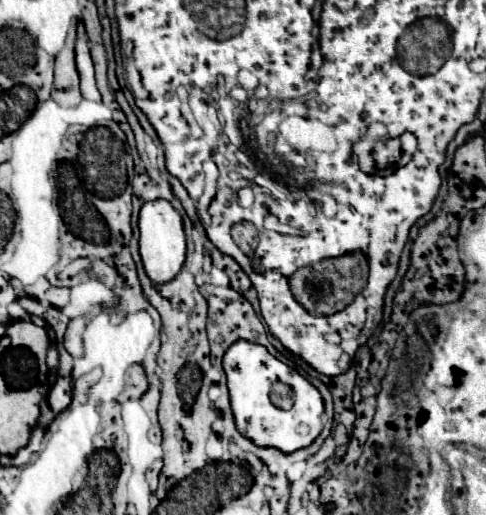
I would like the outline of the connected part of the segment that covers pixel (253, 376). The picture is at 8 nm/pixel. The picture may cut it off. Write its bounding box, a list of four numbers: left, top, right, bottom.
[223,339,325,453]

